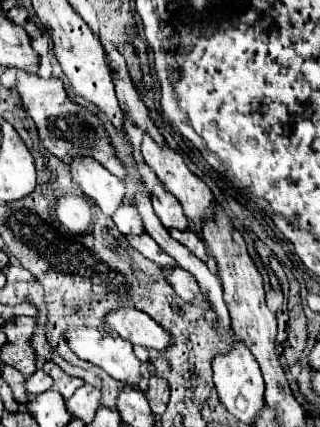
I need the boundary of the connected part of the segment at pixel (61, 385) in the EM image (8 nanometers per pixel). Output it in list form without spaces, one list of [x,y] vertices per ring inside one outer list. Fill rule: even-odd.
[[[46,362],[42,366],[44,372],[48,372],[48,376],[54,378],[54,388],[64,396],[64,400],[68,400],[72,396],[72,392],[76,388],[80,388],[84,384],[82,378],[74,378],[74,376],[68,376],[60,366],[56,366],[54,362]]]

